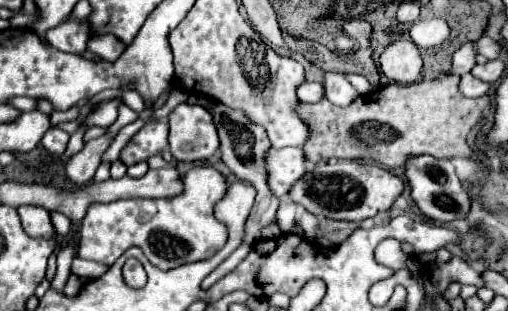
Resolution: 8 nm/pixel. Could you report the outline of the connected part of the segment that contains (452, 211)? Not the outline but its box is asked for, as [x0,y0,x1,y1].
[406,155,470,223]

